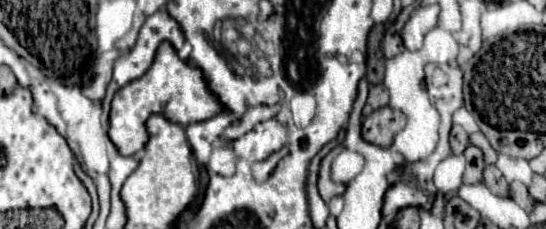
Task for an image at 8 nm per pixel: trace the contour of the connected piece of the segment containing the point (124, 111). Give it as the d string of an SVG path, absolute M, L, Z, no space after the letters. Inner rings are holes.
M165 41L157 49L155 61L149 67L149 71L143 77L131 81L129 85L125 85L123 89L117 91L117 95L111 103L109 137L117 145L121 155L135 155L139 149L143 149L143 145L149 139L145 121L153 113L163 113L167 119L187 125L187 123L195 123L195 121L205 121L205 119L221 113L221 109L223 109L223 105L221 105L221 101L217 101L215 93L209 89L201 69L197 69L197 65L193 65L193 63L183 61L177 55L177 51L173 49L173 45L169 45L169 41Z

